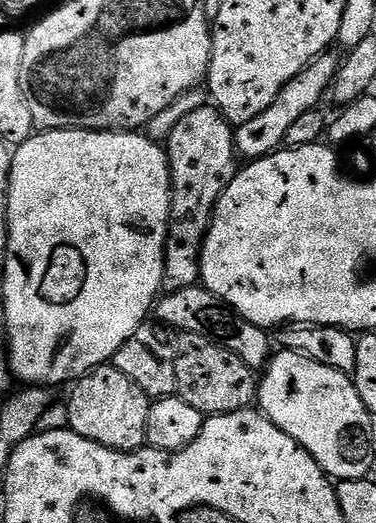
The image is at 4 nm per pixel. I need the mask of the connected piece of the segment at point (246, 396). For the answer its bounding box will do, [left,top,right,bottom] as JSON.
[175,333,258,415]

